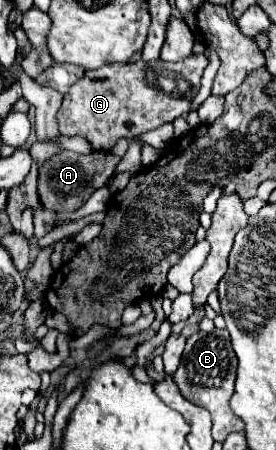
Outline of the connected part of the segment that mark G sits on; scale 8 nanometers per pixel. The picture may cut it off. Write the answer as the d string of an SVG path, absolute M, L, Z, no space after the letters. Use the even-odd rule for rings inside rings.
M191 55L177 63L139 59L85 71L85 75L63 95L63 105L57 113L59 129L67 137L83 135L95 151L109 151L121 137L131 139L189 113L191 101L201 87L199 81L205 67L205 55Z

